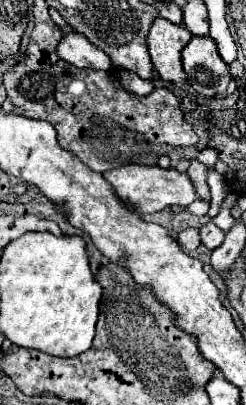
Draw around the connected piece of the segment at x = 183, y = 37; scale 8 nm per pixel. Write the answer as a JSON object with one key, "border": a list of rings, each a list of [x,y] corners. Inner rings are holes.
{"border":[[[158,17],[148,33],[148,51],[158,75],[164,81],[184,81],[184,69],[180,61],[180,51],[192,39],[192,33],[176,23],[168,23]]]}

